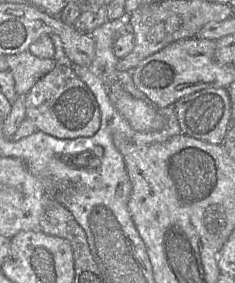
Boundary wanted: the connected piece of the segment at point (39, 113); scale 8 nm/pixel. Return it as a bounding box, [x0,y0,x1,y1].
[26,65,101,139]

